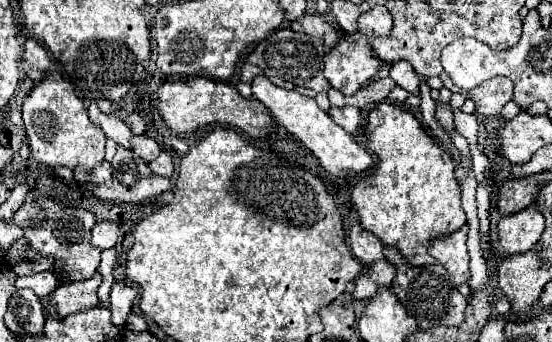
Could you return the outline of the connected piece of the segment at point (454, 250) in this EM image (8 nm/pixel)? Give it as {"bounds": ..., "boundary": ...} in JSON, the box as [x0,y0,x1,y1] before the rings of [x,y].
{"bounds":[429,226,469,286],"boundary":[[[461,226],[455,234],[443,240],[435,240],[433,246],[429,246],[429,254],[437,258],[443,268],[451,274],[453,284],[461,286],[469,280],[469,252],[467,252],[467,232],[469,226]]]}

